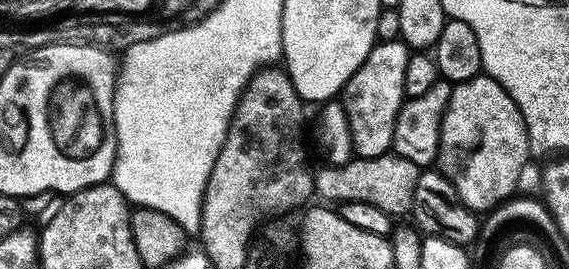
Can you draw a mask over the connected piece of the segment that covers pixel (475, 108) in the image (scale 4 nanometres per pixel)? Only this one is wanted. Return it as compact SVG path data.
M486 73L475 76L472 80L464 80L457 83L451 89L448 108L442 117L442 131L440 132L440 148L438 149L437 169L456 188L460 200L469 210L475 212L489 212L509 198L515 197L518 181L522 178L522 173L526 170L526 161L532 158L530 148L530 137L524 124L524 116L520 116L520 108L492 80Z

